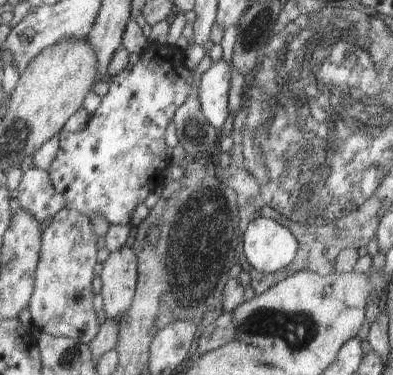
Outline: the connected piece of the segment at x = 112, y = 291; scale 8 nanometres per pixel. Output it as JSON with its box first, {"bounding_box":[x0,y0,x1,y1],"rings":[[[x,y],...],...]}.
{"bounding_box":[100,247,137,323],"rings":[[[124,247],[110,254],[100,273],[106,318],[120,323],[130,309],[137,287],[137,260],[133,249]]]}

